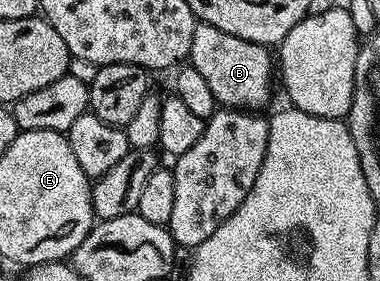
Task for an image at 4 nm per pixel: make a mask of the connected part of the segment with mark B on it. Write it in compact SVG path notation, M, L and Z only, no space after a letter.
M197 24L188 58L190 65L198 68L198 73L205 78L221 107L260 112L272 94L272 78L274 82L274 58L268 54L271 53L267 46L259 46L250 40L238 40L238 36L222 32L222 28Z

